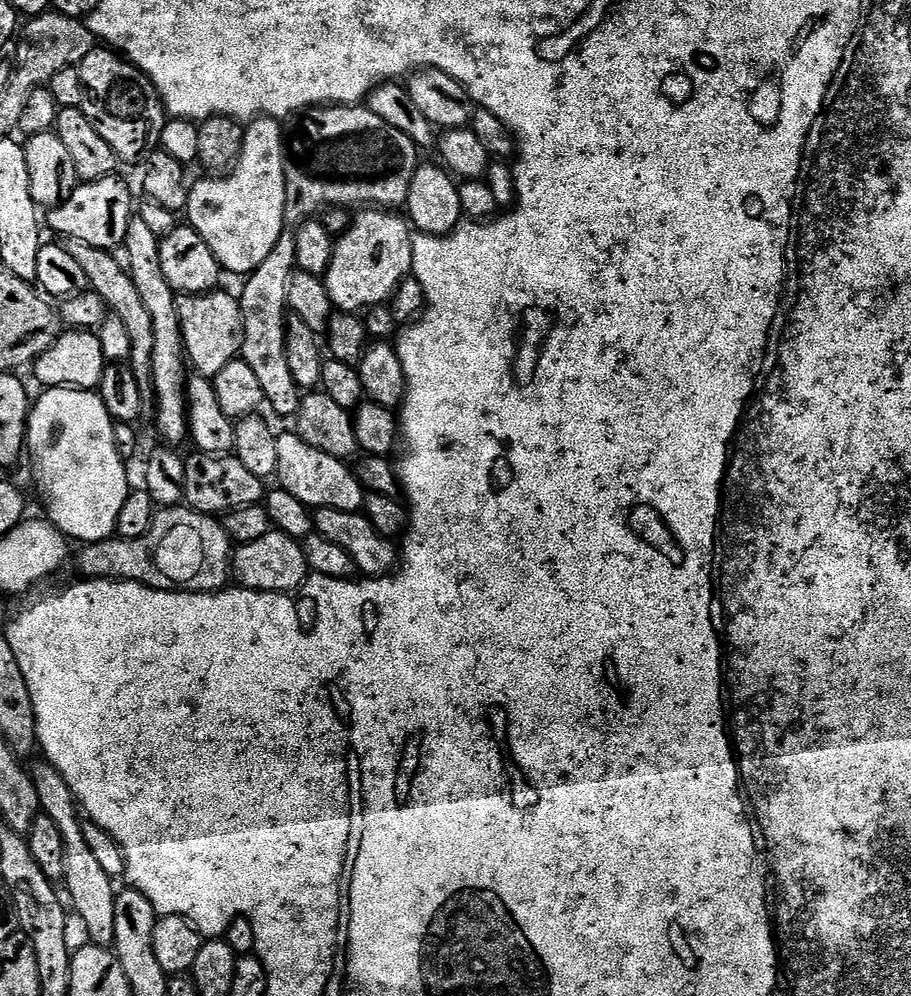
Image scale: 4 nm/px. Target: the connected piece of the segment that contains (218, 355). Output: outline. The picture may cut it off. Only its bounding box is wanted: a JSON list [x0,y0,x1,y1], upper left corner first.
[176,291,244,378]

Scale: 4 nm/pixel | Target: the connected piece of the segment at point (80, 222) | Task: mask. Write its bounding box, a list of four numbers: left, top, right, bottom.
[46,174,134,249]

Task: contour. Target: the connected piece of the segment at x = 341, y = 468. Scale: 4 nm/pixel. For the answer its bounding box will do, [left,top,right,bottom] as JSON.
[275,431,366,512]

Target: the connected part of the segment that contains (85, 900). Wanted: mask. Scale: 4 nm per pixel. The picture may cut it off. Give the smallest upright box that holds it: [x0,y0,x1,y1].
[30,762,118,948]

